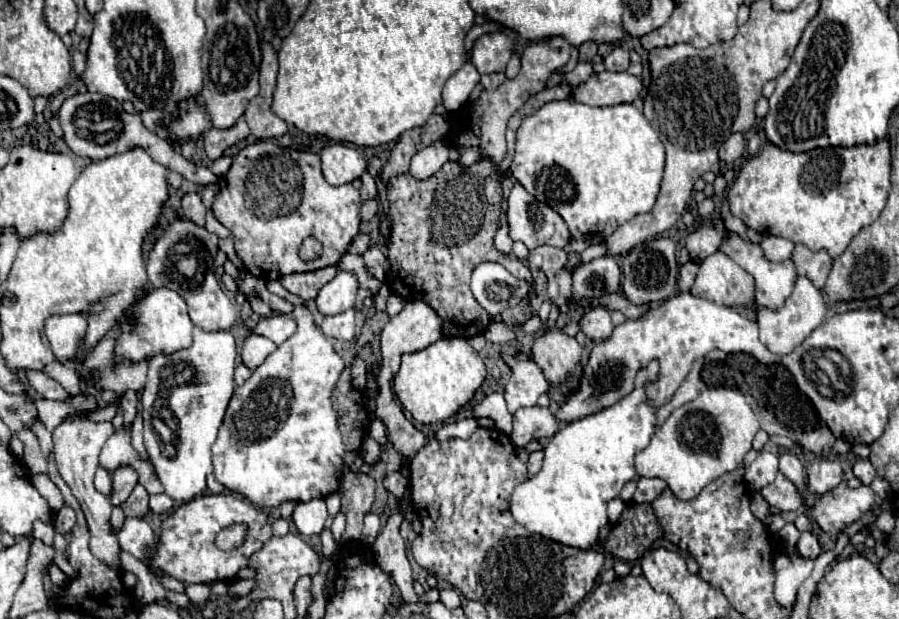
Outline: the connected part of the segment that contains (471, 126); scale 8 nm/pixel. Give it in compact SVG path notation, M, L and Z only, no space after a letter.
M554 36L548 40L540 40L540 42L532 42L526 46L524 54L522 54L522 68L518 72L516 78L506 80L504 84L500 84L496 90L488 92L482 90L480 98L474 102L468 102L460 112L450 114L452 122L450 122L450 134L444 138L446 144L450 144L452 148L458 148L458 152L466 152L468 148L478 146L482 152L482 158L492 160L494 164L500 164L506 156L506 140L504 140L504 132L506 132L506 124L510 120L510 116L532 96L538 94L540 90L546 88L550 76L554 70L566 66L568 58L570 58L570 50L572 46L562 38L562 36Z

